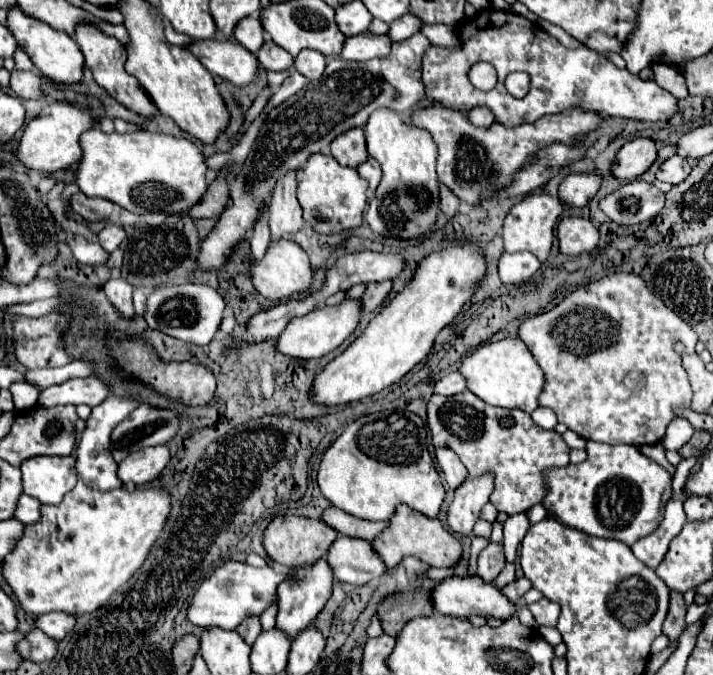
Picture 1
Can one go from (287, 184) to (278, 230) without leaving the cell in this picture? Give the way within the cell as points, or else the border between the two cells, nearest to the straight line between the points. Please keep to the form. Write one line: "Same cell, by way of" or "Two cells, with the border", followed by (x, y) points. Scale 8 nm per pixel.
Same cell, by way of (285, 211)

